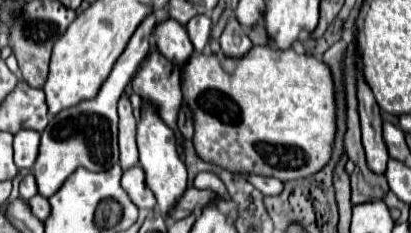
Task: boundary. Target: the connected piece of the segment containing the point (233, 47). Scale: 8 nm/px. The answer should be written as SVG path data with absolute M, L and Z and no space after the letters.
M232 20L230 24L226 24L226 28L224 28L222 36L220 36L220 46L222 46L226 56L240 58L252 48L252 42L246 36L244 28L236 20Z

